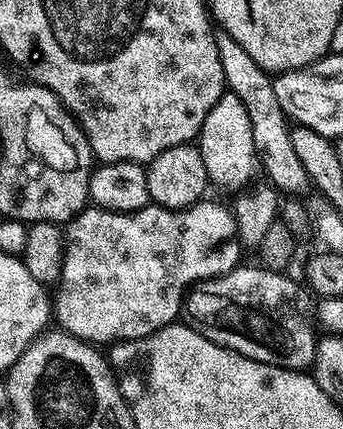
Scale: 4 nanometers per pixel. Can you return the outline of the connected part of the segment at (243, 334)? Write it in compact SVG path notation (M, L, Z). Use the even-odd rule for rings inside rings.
M239 265L227 275L201 280L189 288L184 296L184 315L187 315L185 318L191 324L200 325L208 341L216 345L224 345L244 357L252 357L252 361L264 361L268 365L287 367L293 371L306 371L314 362L316 342L316 334L310 328L312 301L310 305L309 298L311 296L304 290L303 284L290 280L281 271L268 271L261 265Z

